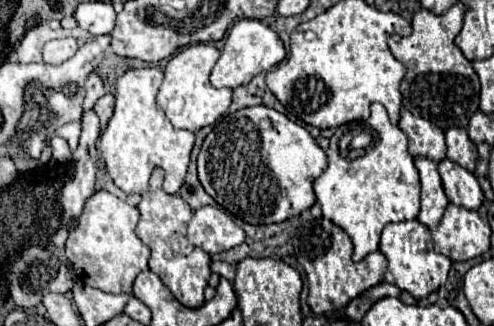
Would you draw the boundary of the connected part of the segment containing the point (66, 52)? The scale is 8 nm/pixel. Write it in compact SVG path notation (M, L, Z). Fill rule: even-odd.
M72 37L66 39L54 39L44 45L44 63L60 65L66 59L70 59L78 51L78 43Z

